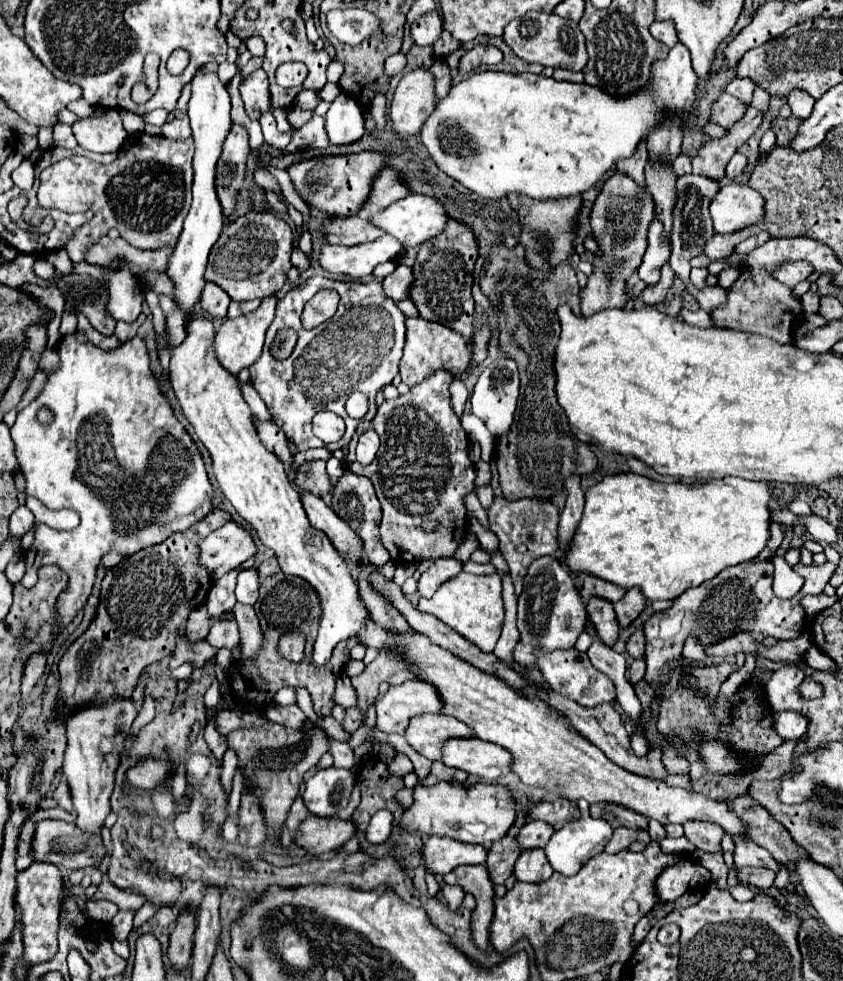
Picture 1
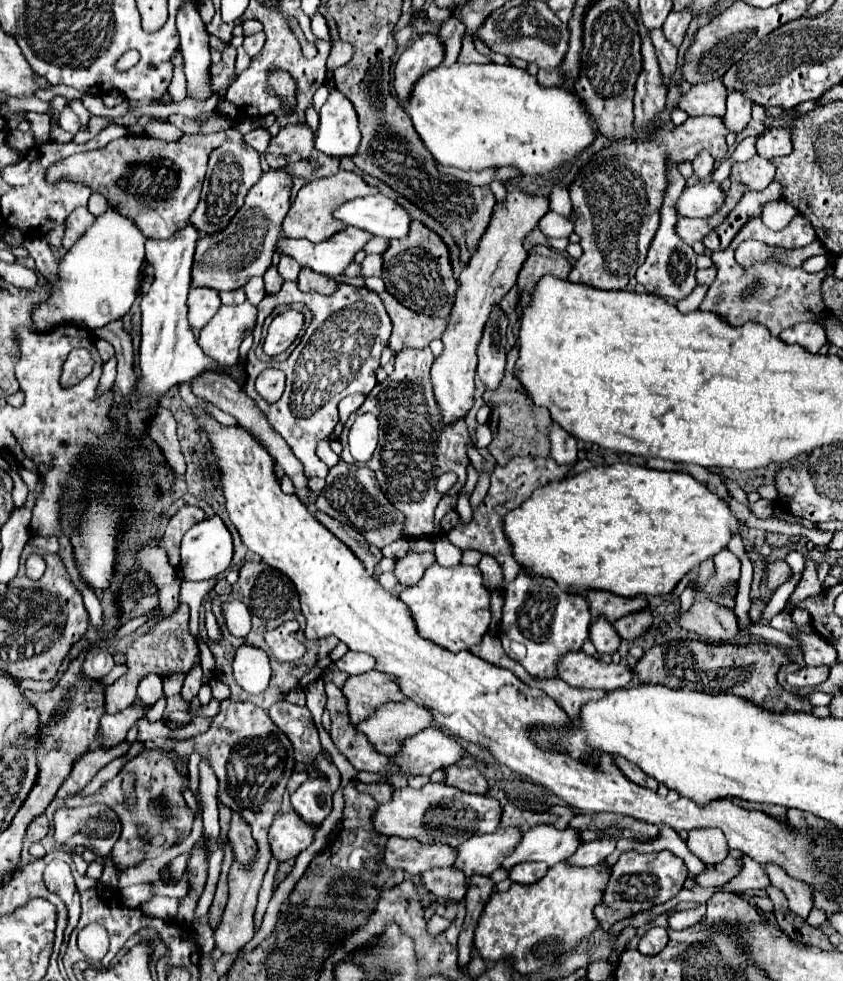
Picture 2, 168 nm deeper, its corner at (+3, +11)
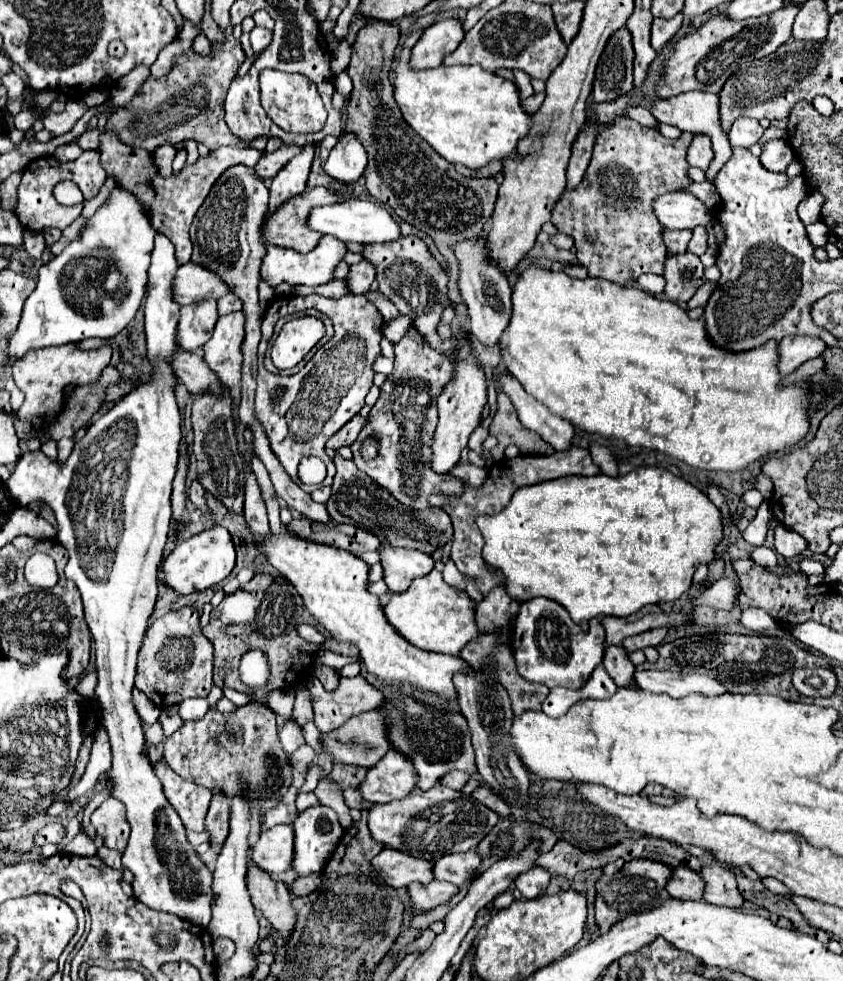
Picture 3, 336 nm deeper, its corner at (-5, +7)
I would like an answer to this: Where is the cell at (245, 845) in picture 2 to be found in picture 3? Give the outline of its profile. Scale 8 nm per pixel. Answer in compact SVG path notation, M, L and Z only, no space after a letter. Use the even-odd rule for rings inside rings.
M249 862L247 890L255 910L269 920L269 924L281 934L283 940L289 938L297 922L297 914L293 914L293 904L287 886L283 882L271 880L267 872L259 870Z

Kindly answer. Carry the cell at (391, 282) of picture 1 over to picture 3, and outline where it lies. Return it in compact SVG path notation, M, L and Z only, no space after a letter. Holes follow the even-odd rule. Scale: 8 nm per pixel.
M361 260L359 264L349 266L349 274L345 278L351 294L369 292L373 286L373 280L375 280L375 270L373 270L373 264L369 264L367 260Z

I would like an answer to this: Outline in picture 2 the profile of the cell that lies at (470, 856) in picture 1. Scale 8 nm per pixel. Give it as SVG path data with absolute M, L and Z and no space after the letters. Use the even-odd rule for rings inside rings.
M391 836L385 850L385 864L393 870L401 868L411 876L423 874L435 866L453 866L453 846L423 844L409 838Z

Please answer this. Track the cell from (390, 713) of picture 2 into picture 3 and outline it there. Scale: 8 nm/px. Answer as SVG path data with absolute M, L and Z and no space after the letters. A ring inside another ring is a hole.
M363 712L359 716L349 718L349 722L345 722L341 728L323 734L321 742L323 742L323 752L329 752L333 756L333 762L347 766L361 766L361 768L373 768L391 748L387 742L383 716L375 712Z

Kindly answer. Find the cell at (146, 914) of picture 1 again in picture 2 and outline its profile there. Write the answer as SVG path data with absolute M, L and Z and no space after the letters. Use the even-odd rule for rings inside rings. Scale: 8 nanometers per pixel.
M187 854L177 856L173 862L169 862L169 878L173 878L173 884L177 884L187 868Z

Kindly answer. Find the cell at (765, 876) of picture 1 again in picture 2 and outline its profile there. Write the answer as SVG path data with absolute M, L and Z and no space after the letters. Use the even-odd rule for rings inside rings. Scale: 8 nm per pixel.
M727 856L717 866L709 866L707 872L697 878L697 882L703 888L709 888L709 886L725 886L729 880L733 880L733 876L739 874L739 870L741 870L741 860Z

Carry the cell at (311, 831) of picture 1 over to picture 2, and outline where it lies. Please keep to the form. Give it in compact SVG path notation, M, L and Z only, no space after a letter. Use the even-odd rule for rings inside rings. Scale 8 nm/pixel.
M293 812L277 814L269 830L269 844L273 856L281 862L295 858L309 844L313 844L317 830L319 826L309 826L307 822L301 822L301 818L297 818L297 814Z

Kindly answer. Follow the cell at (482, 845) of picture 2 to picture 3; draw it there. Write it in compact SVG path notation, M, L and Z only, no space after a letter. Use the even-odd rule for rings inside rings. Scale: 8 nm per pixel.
M469 850L465 854L449 854L445 858L435 860L433 864L433 878L451 882L459 888L469 886L473 880L473 870L481 864L481 858L475 854L475 850Z

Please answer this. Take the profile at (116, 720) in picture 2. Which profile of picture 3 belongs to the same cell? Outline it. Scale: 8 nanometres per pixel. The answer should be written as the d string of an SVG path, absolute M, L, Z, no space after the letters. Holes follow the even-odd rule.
M99 730L93 742L91 758L85 768L85 774L81 776L81 782L77 786L71 786L67 790L67 796L63 798L67 804L73 804L77 798L81 798L85 792L89 792L101 778L101 774L111 770L111 748L109 748L109 738L105 730Z

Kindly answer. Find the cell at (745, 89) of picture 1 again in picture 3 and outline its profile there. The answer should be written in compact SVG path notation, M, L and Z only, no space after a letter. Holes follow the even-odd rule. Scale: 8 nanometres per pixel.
M737 118L737 122L731 126L729 142L731 142L731 146L749 148L749 146L757 144L761 136L763 136L763 128L761 128L761 124L757 120L753 120L753 118Z

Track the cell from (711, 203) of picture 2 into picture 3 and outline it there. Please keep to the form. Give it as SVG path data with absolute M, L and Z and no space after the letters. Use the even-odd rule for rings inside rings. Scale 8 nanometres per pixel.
M669 192L653 202L653 214L665 230L693 230L711 222L711 210L693 194Z

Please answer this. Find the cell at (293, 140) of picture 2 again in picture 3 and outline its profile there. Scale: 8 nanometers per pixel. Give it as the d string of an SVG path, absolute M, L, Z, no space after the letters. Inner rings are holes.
M281 146L277 152L269 154L265 152L263 158L257 162L255 166L255 172L259 178L267 180L267 178L273 178L277 174L277 170L281 170L297 152L301 152L299 146Z

